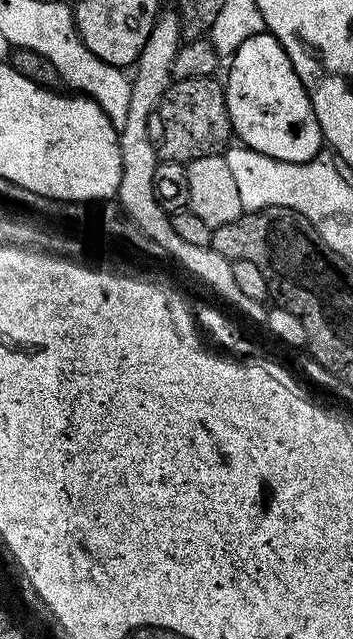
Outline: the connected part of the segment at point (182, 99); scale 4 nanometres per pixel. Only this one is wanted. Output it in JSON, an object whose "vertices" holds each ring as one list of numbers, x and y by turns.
{"vertices":[[215,78,207,79,176,79,171,84,170,90,164,94,163,106,172,107,160,119,160,124,155,124,154,131,157,136,165,135,168,139,184,139,184,155,185,160,202,158,204,155,220,153,225,150,226,144,233,138,234,132,232,122,228,116,228,106,224,100,224,87,216,84]]}

